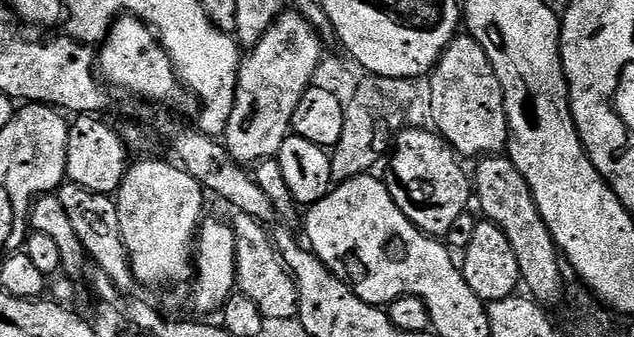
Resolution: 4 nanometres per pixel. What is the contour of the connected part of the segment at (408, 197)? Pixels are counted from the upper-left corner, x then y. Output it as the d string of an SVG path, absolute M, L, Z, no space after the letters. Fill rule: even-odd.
M406 129L399 135L390 157L390 174L385 174L384 180L396 207L411 223L423 233L442 239L452 222L471 208L472 181L467 170L462 170L459 154L437 132L427 129Z

